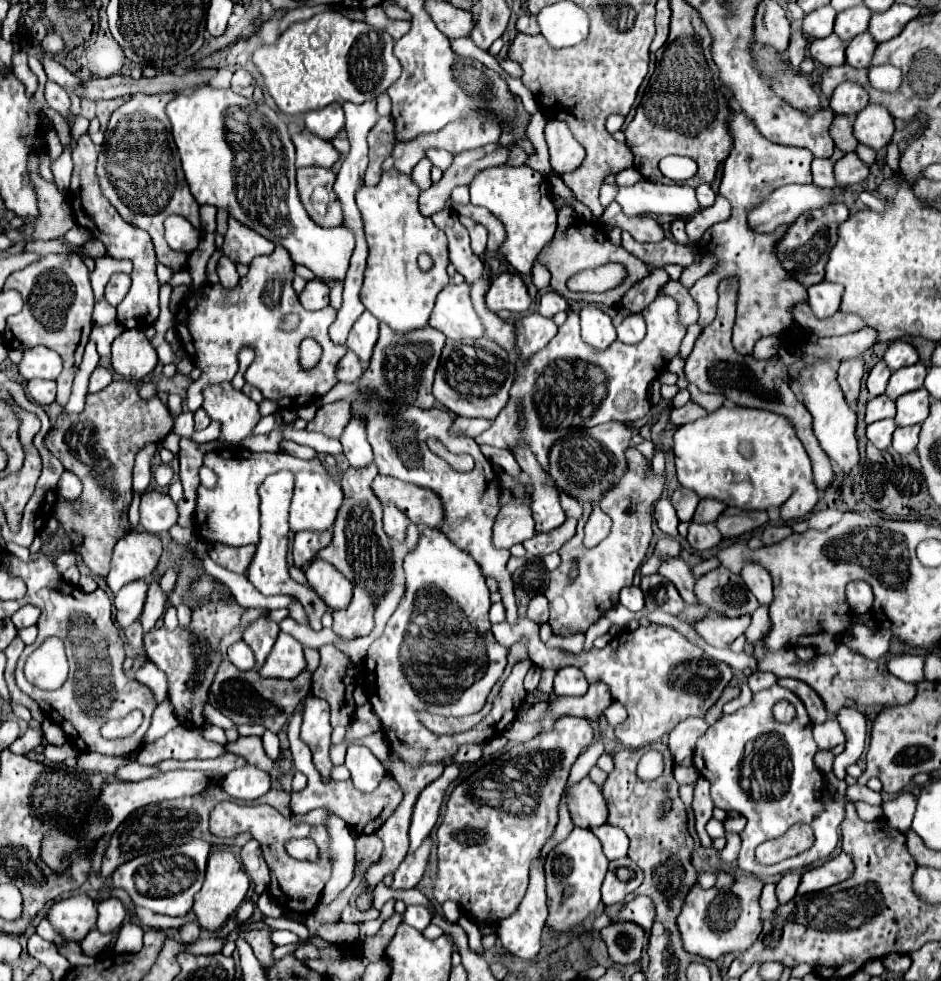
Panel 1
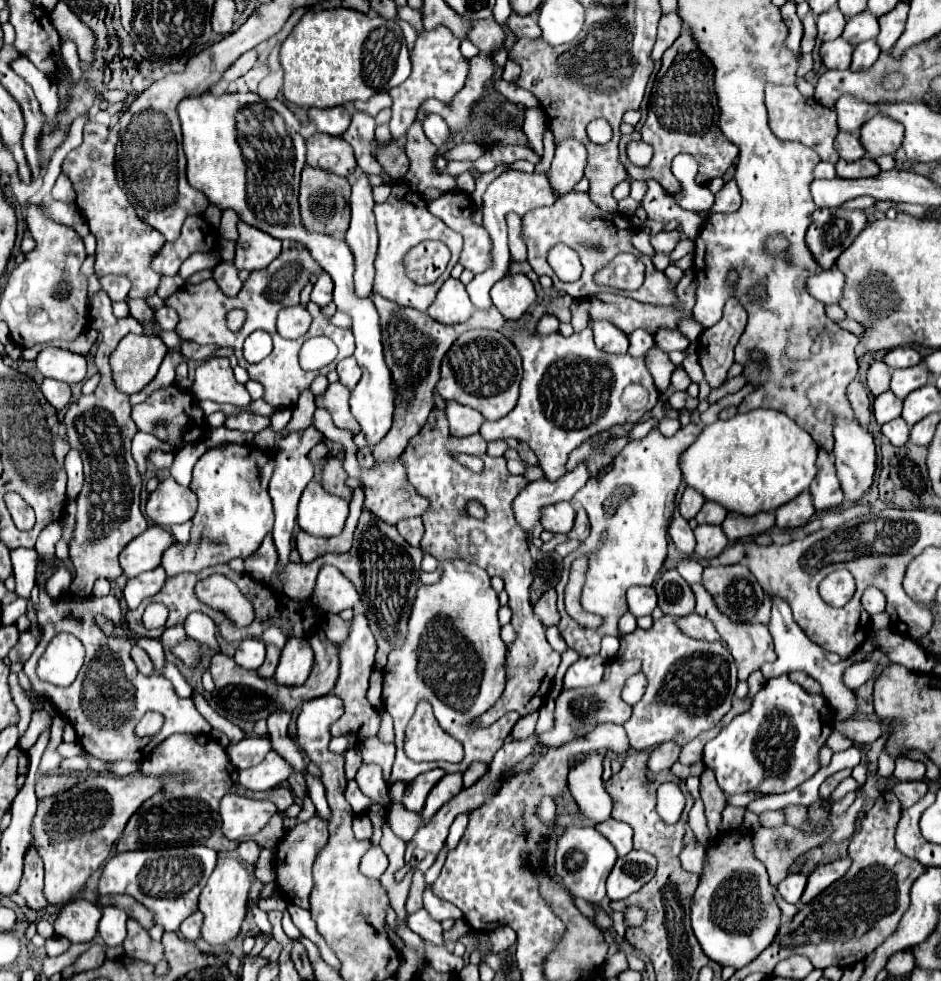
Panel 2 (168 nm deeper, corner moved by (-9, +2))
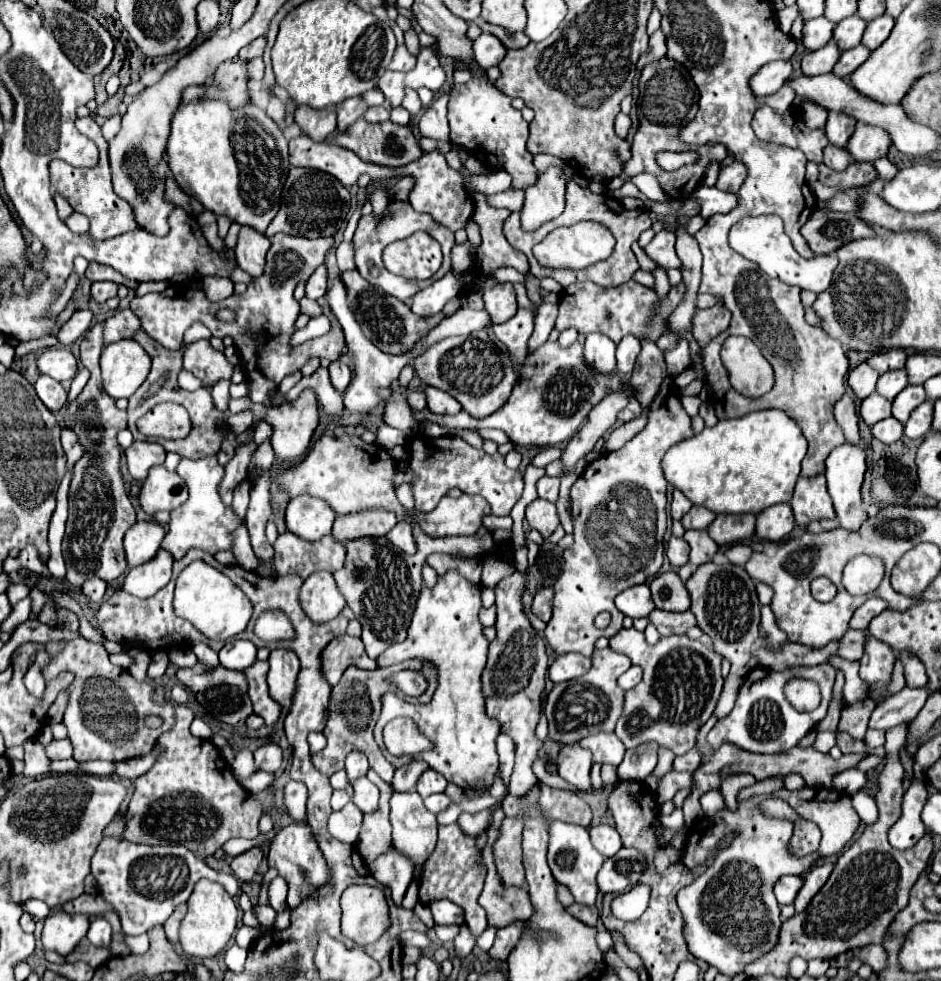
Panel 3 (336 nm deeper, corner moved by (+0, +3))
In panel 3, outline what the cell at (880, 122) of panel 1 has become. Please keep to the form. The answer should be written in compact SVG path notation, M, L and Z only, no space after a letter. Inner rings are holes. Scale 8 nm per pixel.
M858 123L854 129L854 135L850 137L850 143L846 145L850 157L854 161L876 161L880 157L886 157L890 147L890 137L880 127Z

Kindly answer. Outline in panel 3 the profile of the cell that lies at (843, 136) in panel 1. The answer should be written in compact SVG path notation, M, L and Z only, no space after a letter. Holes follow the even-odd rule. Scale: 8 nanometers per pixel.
M828 145L824 149L824 165L834 169L834 171L844 171L848 167L848 161L850 161L850 153L846 149L838 149L838 147L832 147Z

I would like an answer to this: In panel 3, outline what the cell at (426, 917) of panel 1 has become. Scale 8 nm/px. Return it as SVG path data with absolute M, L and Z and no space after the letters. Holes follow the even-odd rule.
M442 899L430 903L430 911L436 925L464 925L464 911L456 903Z

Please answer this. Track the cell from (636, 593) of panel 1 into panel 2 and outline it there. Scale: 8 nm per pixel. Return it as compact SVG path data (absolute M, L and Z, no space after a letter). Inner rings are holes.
M635 586L635 588L629 588L627 590L627 602L629 602L629 612L635 618L647 616L657 606L655 588L653 586Z

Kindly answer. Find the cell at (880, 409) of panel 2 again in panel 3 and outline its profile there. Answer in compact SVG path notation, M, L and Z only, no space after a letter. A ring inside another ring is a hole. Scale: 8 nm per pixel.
M874 393L874 395L870 395L870 397L866 397L862 401L862 405L860 405L860 417L864 419L864 423L868 427L872 427L874 423L878 423L878 421L882 421L882 419L892 415L890 407L892 407L892 403L888 399L884 399L882 395Z

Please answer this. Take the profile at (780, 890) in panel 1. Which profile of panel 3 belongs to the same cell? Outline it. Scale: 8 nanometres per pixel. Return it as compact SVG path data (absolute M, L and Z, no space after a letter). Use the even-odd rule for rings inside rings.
M794 875L780 877L774 885L774 893L776 893L778 903L780 905L792 905L800 887L802 887L802 877L794 877Z

